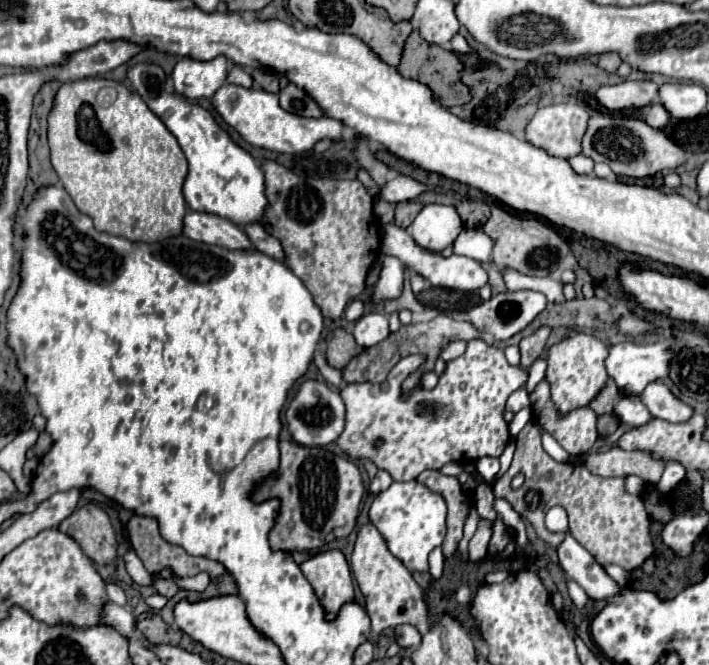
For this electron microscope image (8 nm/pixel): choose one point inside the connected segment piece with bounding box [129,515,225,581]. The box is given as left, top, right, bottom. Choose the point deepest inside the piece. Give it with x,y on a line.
156,554

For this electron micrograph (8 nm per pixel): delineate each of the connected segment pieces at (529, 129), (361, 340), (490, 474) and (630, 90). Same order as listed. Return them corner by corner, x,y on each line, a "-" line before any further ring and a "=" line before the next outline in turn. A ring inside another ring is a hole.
561,103
561,105
541,107
541,111
537,111
533,115
533,119
527,123
525,139
535,147
545,149
553,157
563,157
563,159
575,157
581,153
581,139
587,131
589,117
591,117
589,111
577,103
=
369,313
355,321
353,337
361,347
371,347
389,335
389,323
385,313
=
481,457
477,461
477,471
485,477
485,481
493,481
493,477
497,475
499,471
499,459
493,459
493,457
=
623,81
609,85
607,89
619,89
619,93
595,93
599,103
607,103
607,109
639,109
657,101
659,85
653,81

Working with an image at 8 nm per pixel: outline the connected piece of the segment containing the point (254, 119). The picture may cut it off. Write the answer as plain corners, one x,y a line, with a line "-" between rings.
223,85
215,97
213,105
219,111
219,115
241,133
241,137
255,145
263,147
269,151
277,153
291,153
291,155
301,155
305,151
311,151
317,141
329,139
329,141
341,141
341,131
343,123
337,119
331,119
327,115
323,117
301,117
287,113
285,109
279,107
279,97
275,93
267,93
263,89
245,89
239,85

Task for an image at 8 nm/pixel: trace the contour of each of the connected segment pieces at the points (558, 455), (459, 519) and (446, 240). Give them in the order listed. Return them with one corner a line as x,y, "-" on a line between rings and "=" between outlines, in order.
538,424
541,431
542,446
544,450
551,455
555,460
559,462
572,462
570,460
570,455
567,453
552,435
549,435
542,427
=
423,471
417,481
439,493
447,503
447,535
441,547
443,555
451,557
463,537
463,523
475,505
475,491
463,489
457,477
447,477
439,471
=
437,203
425,205
411,223
415,243
429,253
441,253
445,247
453,245
461,229
463,223
455,207

